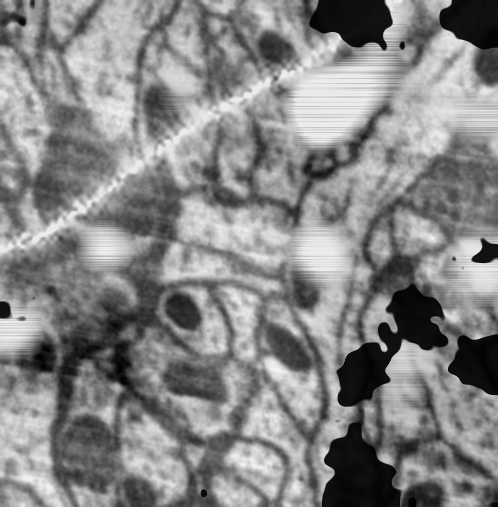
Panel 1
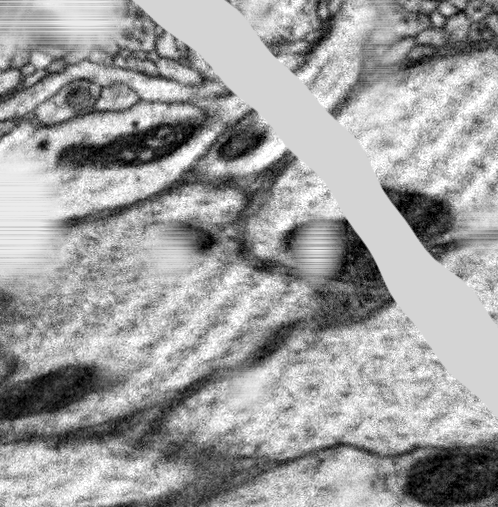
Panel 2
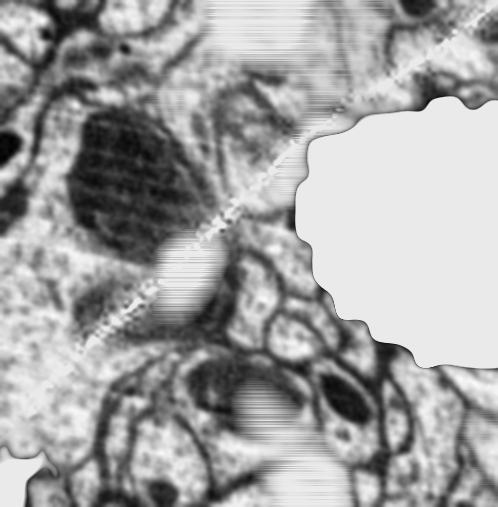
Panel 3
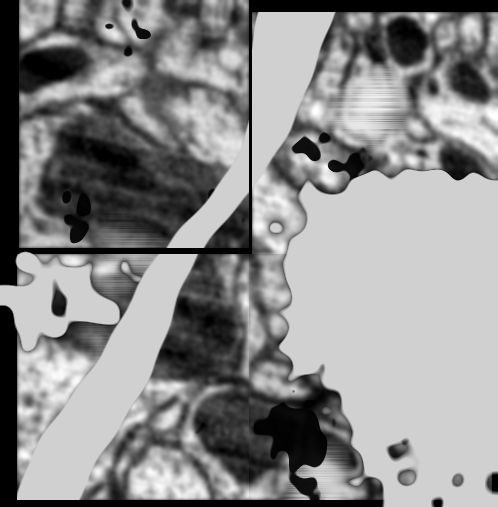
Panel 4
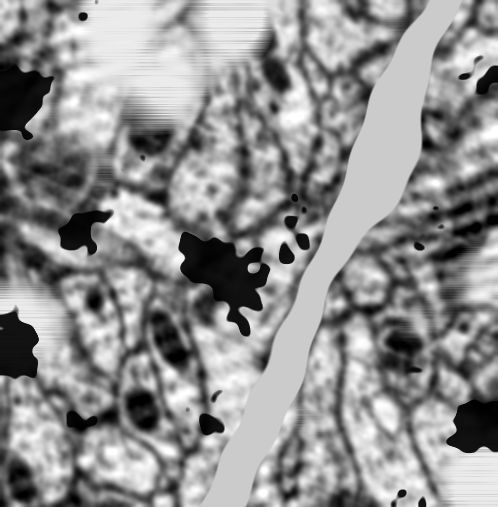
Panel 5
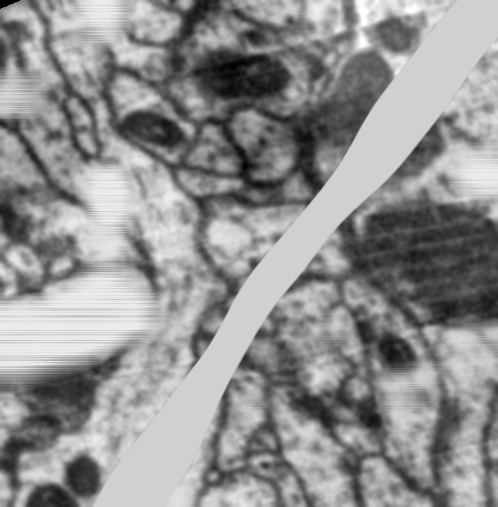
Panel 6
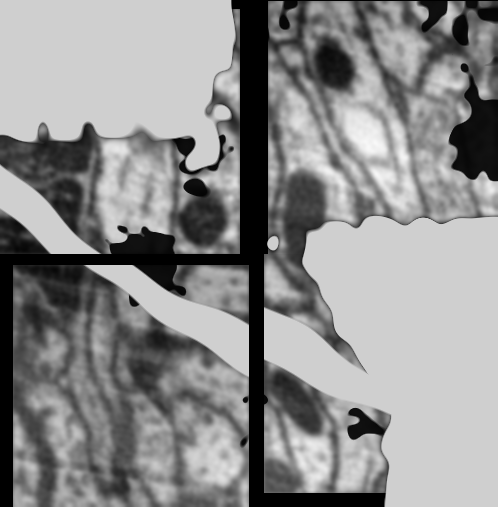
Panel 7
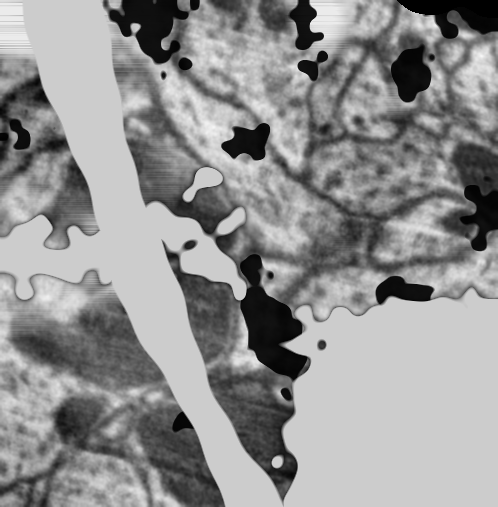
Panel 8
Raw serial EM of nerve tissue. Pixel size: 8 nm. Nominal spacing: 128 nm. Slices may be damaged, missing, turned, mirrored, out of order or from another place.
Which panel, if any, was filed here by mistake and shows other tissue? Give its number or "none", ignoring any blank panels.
2

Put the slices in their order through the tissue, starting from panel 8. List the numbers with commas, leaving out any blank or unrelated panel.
8, 4, 3, 6, 1, 5, 7

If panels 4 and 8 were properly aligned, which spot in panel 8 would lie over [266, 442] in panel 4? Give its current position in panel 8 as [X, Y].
[268, 449]

